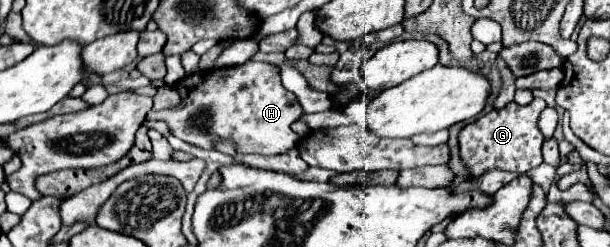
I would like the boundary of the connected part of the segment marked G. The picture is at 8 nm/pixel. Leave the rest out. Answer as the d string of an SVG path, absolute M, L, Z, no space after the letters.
M535 98L529 106L519 106L511 102L503 110L491 110L489 114L467 124L459 134L461 158L469 168L469 178L479 178L491 168L501 168L509 172L527 172L543 162L541 144L543 134L537 126L537 118L547 104Z

